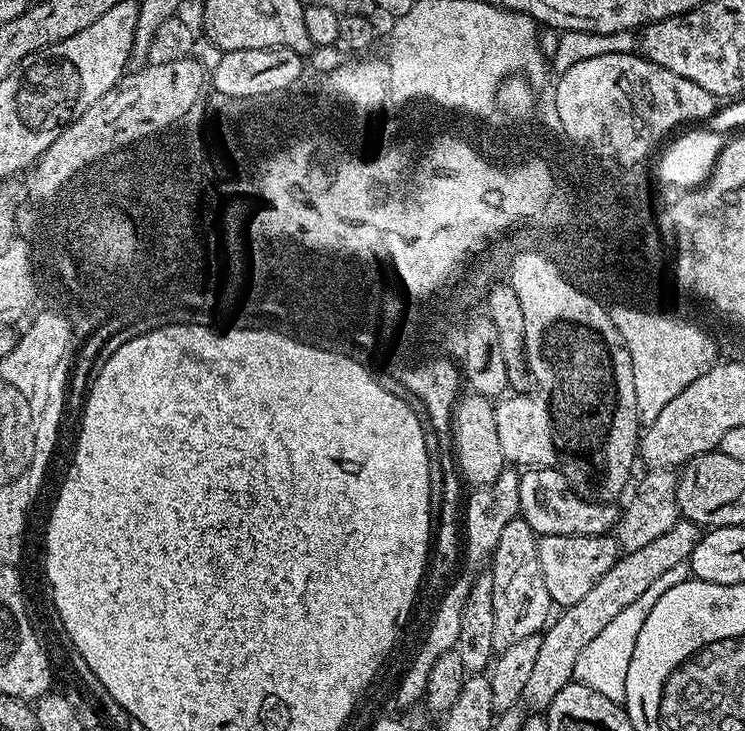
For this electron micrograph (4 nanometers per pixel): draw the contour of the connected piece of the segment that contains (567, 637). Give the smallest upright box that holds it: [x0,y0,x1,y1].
[523,518,701,710]

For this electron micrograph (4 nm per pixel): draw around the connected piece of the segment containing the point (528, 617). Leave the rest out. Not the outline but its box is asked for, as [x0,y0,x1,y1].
[490,520,554,654]

